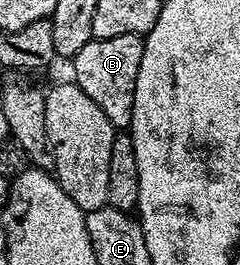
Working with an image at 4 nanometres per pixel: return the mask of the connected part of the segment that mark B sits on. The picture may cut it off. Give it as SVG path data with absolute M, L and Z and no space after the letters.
M137 33L128 35L116 35L112 39L91 39L72 59L74 65L73 84L79 85L108 115L108 119L114 124L115 130L129 130L132 119L132 103L136 91L136 75L140 71L140 59L142 58L143 38Z

